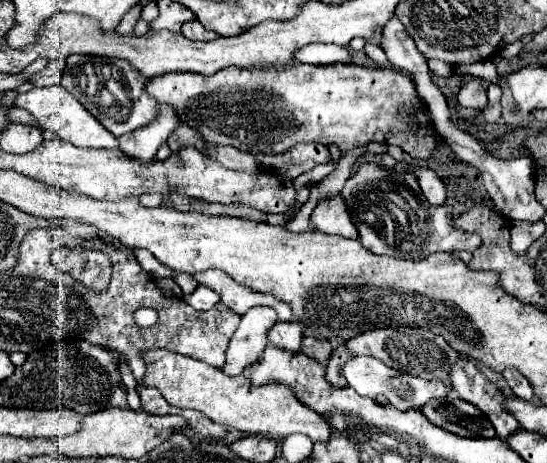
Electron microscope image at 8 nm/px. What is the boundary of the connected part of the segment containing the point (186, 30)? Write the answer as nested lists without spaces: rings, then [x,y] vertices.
[[[189,21],[189,23],[185,23],[183,29],[181,29],[181,33],[183,33],[187,39],[195,39],[195,41],[211,41],[211,39],[217,37],[213,31],[205,29],[199,21]]]

